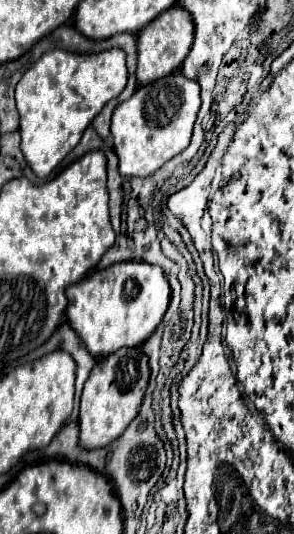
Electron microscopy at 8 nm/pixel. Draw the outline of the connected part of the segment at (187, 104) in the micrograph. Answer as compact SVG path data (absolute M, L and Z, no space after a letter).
M175 71L149 85L137 87L131 99L123 101L111 119L111 135L123 177L149 177L169 159L179 155L191 139L191 131L201 107L199 83Z

